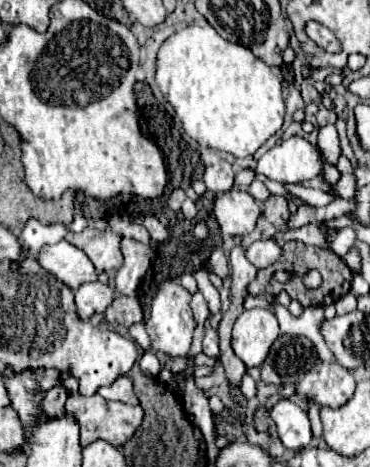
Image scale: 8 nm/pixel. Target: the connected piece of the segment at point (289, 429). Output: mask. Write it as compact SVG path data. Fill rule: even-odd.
M291 399L279 401L271 409L271 419L277 425L277 433L287 449L299 451L305 445L309 445L313 433L311 433L311 423L307 413Z

